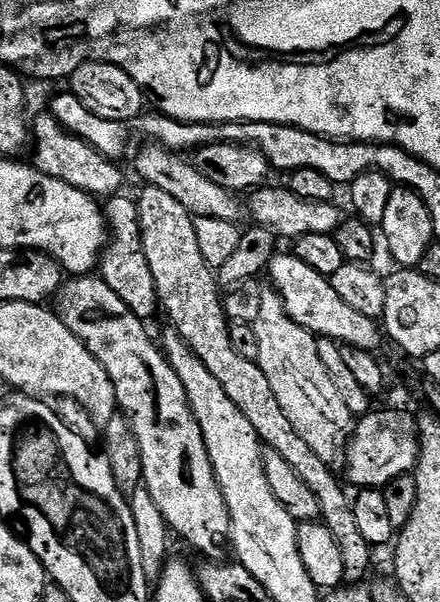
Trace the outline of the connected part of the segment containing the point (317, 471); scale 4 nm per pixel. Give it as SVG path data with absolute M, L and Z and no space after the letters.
M144 185L142 187L142 189L143 189L143 191L141 191L140 194L137 194L137 201L139 204L139 223L141 224L141 244L143 245L143 251L145 252L145 260L149 260L149 269L151 269L151 271L153 271L153 284L157 288L157 296L159 297L159 304L160 304L161 310L162 310L162 313L164 313L164 312L167 313L167 318L169 321L171 321L168 323L170 323L170 325L173 327L173 329L175 329L177 331L177 333L179 333L179 335L182 336L182 338L185 340L185 344L187 345L187 347L189 347L191 349L191 351L193 353L195 353L195 355L197 355L197 357L201 360L201 364L205 364L205 368L209 368L209 373L212 376L214 376L217 381L219 381L221 383L221 388L225 388L226 394L229 395L229 400L233 400L233 404L237 404L237 408L241 408L241 412L244 414L245 420L249 420L249 424L253 424L253 432L257 432L259 441L263 443L264 447L266 447L266 449L268 449L268 450L276 450L277 452L281 452L281 456L285 460L285 464L289 464L289 468L293 468L293 472L297 472L297 476L301 476L301 480L305 480L305 484L309 484L309 492L313 492L313 496L317 496L317 504L319 505L319 518L321 519L323 525L325 525L329 528L329 532L333 532L333 540L337 540L337 544L341 548L341 560L345 563L345 576L343 577L344 583L347 583L347 584L362 583L364 581L363 577L365 577L366 574L369 573L371 570L371 554L373 554L373 547L371 547L370 544L365 540L365 536L361 536L361 531L359 529L359 525L357 524L356 518L354 518L354 516L353 516L352 495L350 493L347 495L346 492L343 491L344 483L341 481L341 478L340 478L341 483L339 483L338 476L335 475L333 471L331 471L334 469L332 469L332 467L329 465L328 462L326 462L325 460L321 460L321 456L317 456L317 452L313 452L313 448L309 448L308 442L299 433L297 433L297 428L293 428L293 423L288 418L285 417L285 412L281 408L281 403L279 403L279 401L277 401L277 395L275 393L273 393L273 388L269 385L269 379L267 377L265 377L265 372L261 372L259 363L254 362L253 360L245 360L245 358L243 356L238 355L237 348L233 348L233 340L231 339L231 322L229 321L227 314L224 310L224 299L225 298L224 298L224 295L221 293L221 287L219 285L219 279L217 277L216 271L214 269L211 269L209 264L207 264L205 262L205 257L201 256L201 247L197 245L197 228L195 227L195 218L193 217L193 215L190 214L190 212L188 212L188 210L185 209L185 207L182 206L182 204L179 203L178 200L173 200L173 196L169 196L169 192L161 192L161 188L153 188L152 186L149 186L149 185Z

